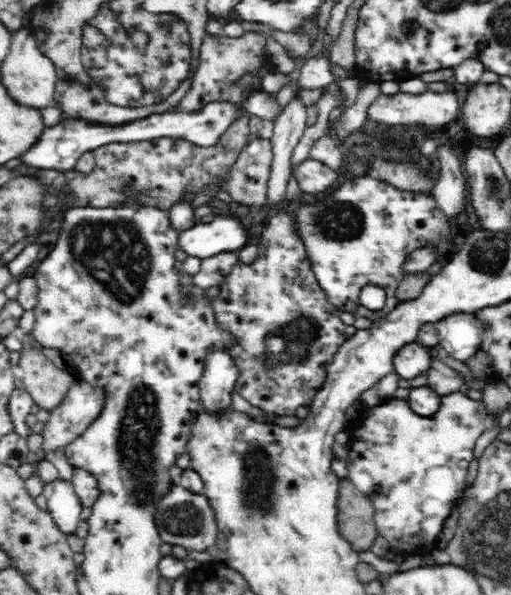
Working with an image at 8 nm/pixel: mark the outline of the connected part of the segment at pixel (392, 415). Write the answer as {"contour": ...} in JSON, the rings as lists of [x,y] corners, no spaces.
{"contour":[[[464,390],[441,397],[441,406],[434,415],[424,417],[415,413],[406,399],[391,397],[383,404],[367,407],[366,416],[356,428],[350,430],[352,449],[345,461],[349,469],[349,479],[354,486],[373,504],[373,519],[380,536],[388,540],[390,547],[404,547],[417,550],[428,547],[440,537],[445,521],[456,505],[466,486],[468,463],[472,461],[475,442],[488,428],[487,411],[480,401],[472,400]]]}

